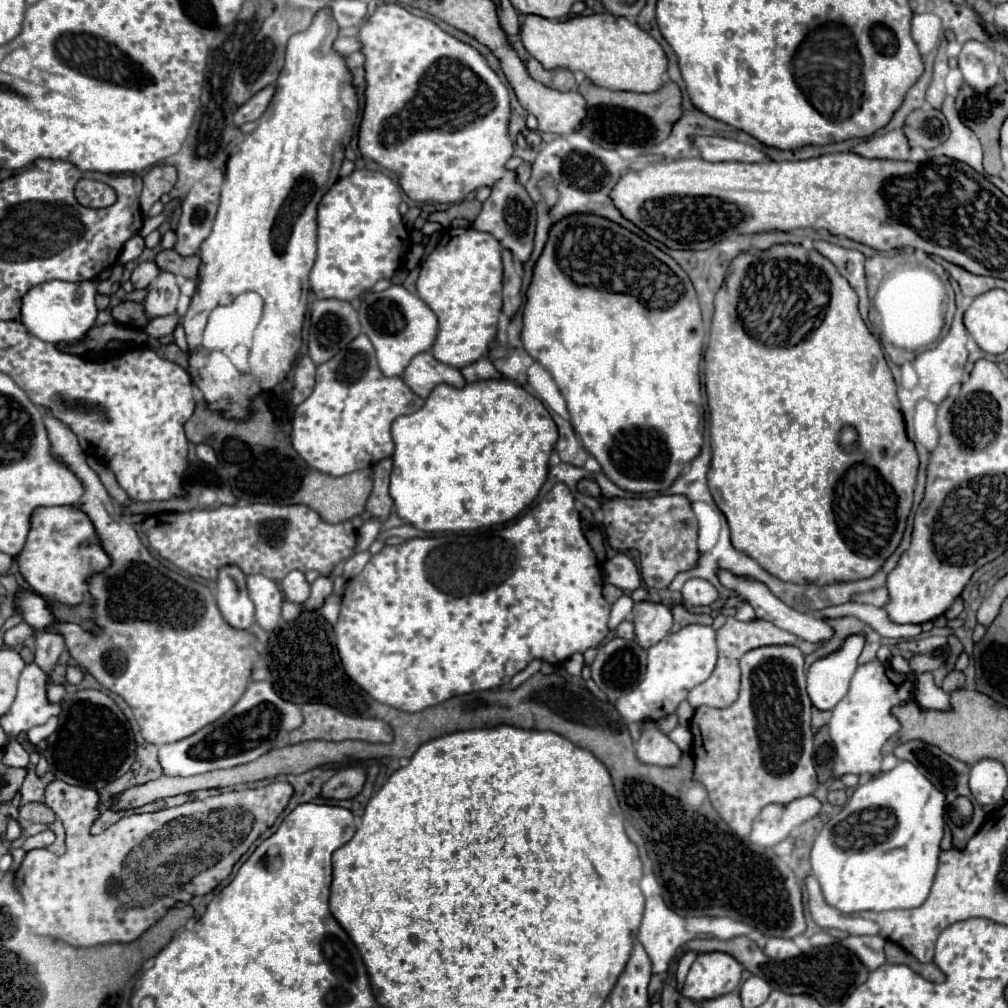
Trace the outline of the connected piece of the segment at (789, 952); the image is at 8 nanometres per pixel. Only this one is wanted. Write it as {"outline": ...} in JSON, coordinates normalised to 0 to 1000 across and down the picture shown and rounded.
{"outline":[[[765,930],[761,934],[757,945],[765,951],[771,951],[771,953],[779,953],[779,951],[795,947],[795,943],[789,939],[789,936],[785,932],[775,932],[775,930]]]}

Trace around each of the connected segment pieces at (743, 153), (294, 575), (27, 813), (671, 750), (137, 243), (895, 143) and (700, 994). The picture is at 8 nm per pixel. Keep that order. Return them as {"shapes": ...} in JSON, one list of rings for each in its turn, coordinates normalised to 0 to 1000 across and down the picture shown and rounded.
{"shapes":[[[[689,136],[689,146],[695,148],[697,158],[701,160],[737,160],[737,162],[751,162],[761,158],[755,148],[749,148],[741,142],[733,142],[719,136]]],[[[289,566],[279,576],[279,584],[281,584],[285,596],[289,596],[289,598],[301,598],[307,592],[309,580],[303,576],[303,570],[299,566]]],[[[27,797],[27,799],[21,799],[21,803],[19,803],[19,818],[25,822],[31,816],[49,818],[51,814],[53,814],[53,805],[43,797]]],[[[642,715],[634,737],[630,739],[632,751],[638,757],[654,761],[672,761],[676,757],[676,743],[660,731],[650,715]]],[[[132,233],[124,243],[122,243],[122,249],[118,253],[118,263],[124,263],[132,257],[136,257],[144,247],[144,241],[142,241],[142,235],[140,233]]],[[[894,128],[856,138],[844,150],[860,158],[892,158],[892,160],[902,158],[902,142]]],[[[695,945],[678,975],[676,987],[686,993],[721,987],[733,979],[735,965],[737,959],[721,945]]]]}

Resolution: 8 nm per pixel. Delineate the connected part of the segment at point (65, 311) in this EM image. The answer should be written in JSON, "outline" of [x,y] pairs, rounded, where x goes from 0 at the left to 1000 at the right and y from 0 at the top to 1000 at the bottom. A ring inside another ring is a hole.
{"outline":[[[47,279],[41,281],[23,295],[21,305],[21,320],[27,324],[31,332],[47,340],[66,340],[74,342],[82,338],[88,326],[94,324],[96,316],[95,296],[96,279],[82,279],[82,281],[66,281],[66,279]]]}

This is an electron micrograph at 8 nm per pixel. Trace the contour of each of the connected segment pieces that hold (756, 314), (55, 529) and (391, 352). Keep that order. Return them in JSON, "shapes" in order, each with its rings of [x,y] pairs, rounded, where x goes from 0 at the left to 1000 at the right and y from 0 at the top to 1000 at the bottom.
{"shapes":[[[[787,241],[765,243],[759,249],[733,251],[725,259],[719,279],[709,293],[705,334],[696,360],[707,445],[707,457],[701,469],[703,485],[711,503],[721,513],[725,539],[739,551],[747,553],[761,568],[783,578],[822,580],[828,576],[850,576],[868,570],[878,555],[890,545],[906,499],[906,483],[912,463],[910,447],[898,430],[884,366],[878,360],[872,338],[856,320],[850,301],[846,285],[840,277],[836,277],[836,273],[832,273],[832,269],[828,269],[828,263],[822,257],[813,253],[809,247],[801,249],[799,245]]],[[[39,503],[31,513],[31,527],[19,551],[19,566],[33,586],[53,592],[63,600],[78,600],[88,594],[86,574],[108,561],[106,549],[98,541],[92,519],[72,503]]],[[[388,283],[378,291],[364,291],[356,305],[358,328],[368,336],[376,366],[384,374],[400,372],[408,356],[420,348],[426,348],[434,334],[434,314],[414,293],[406,291],[400,283]]]]}

